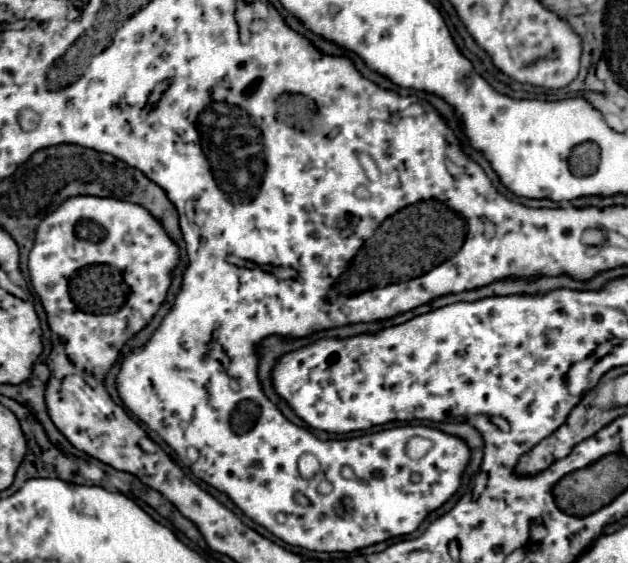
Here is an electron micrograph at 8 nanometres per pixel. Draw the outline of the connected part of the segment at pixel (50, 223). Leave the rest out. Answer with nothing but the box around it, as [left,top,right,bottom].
[28,196,180,370]

